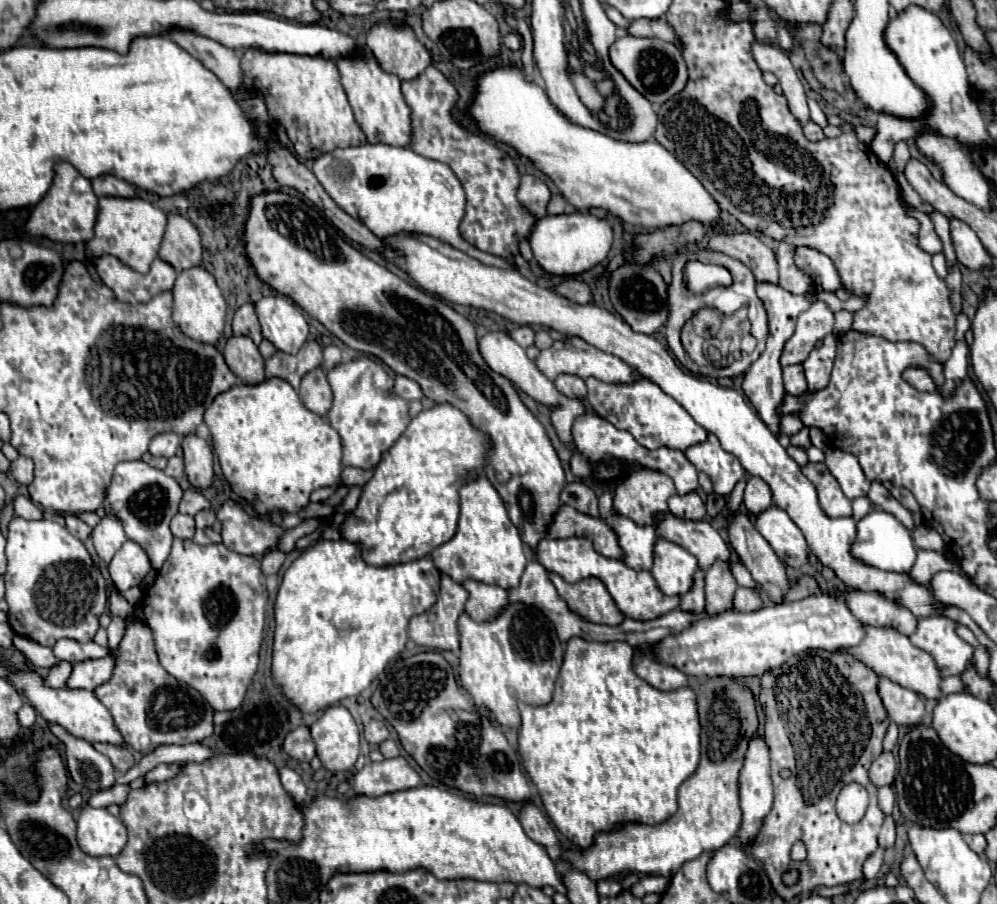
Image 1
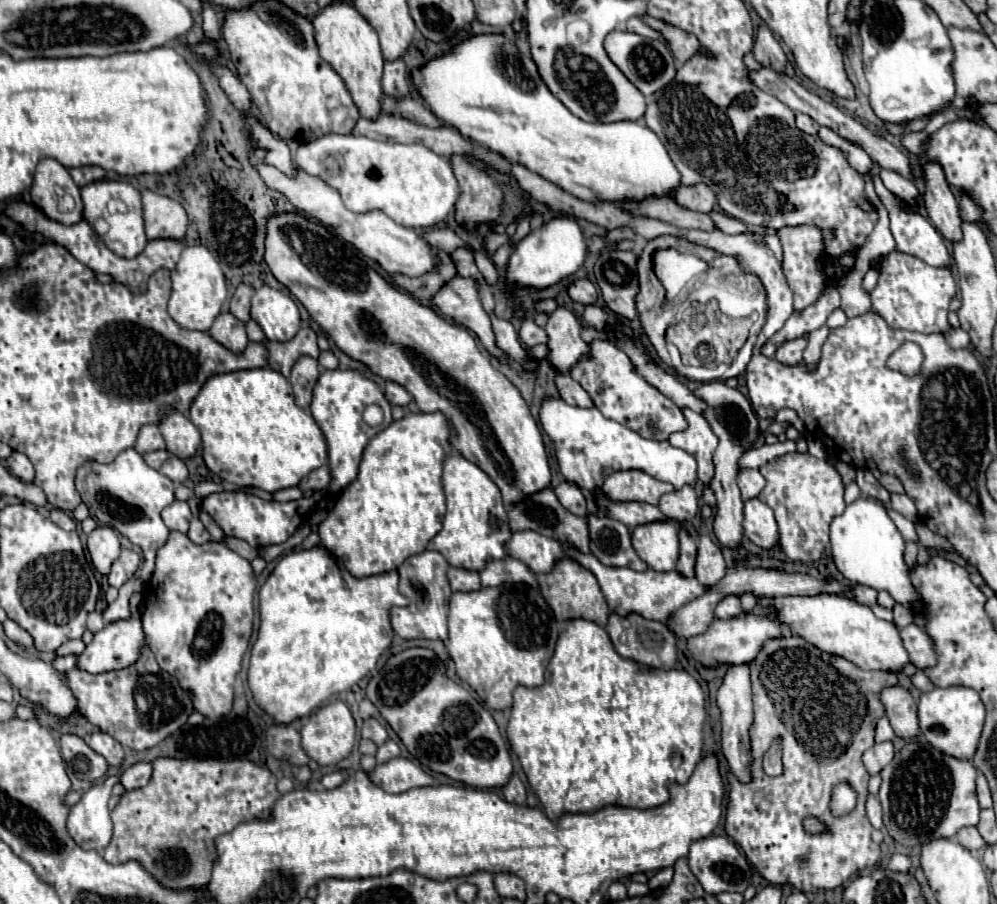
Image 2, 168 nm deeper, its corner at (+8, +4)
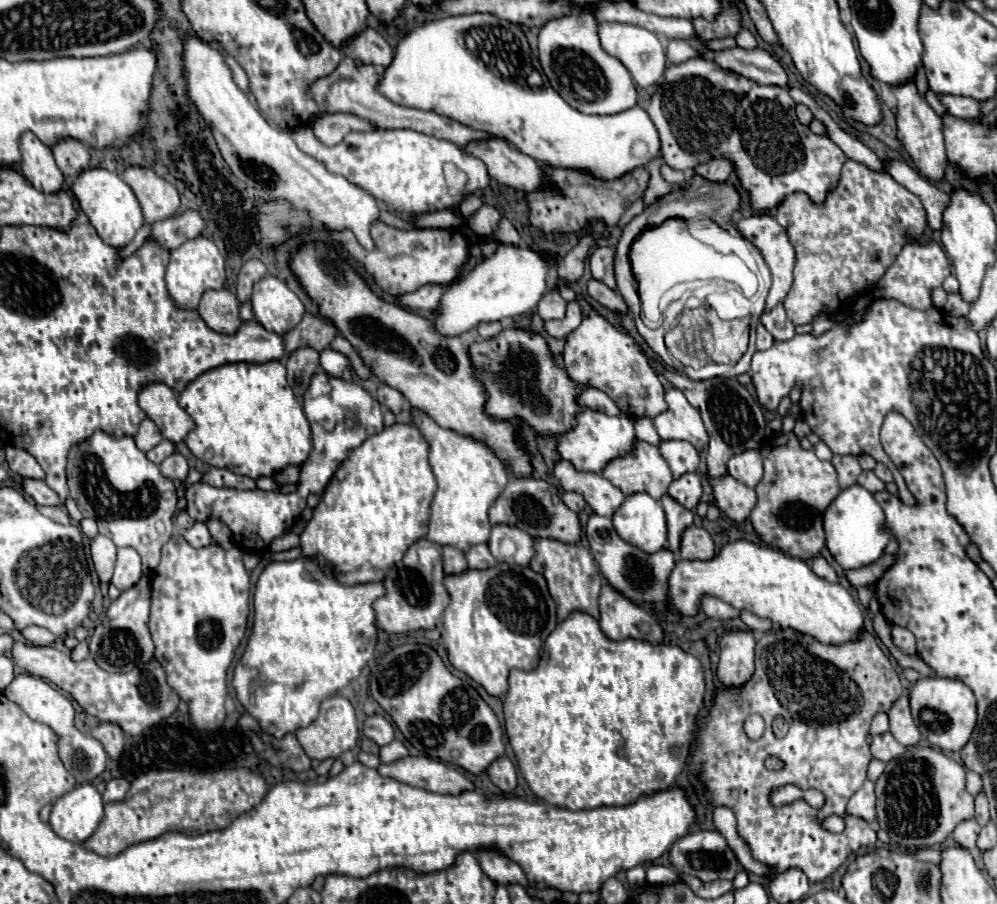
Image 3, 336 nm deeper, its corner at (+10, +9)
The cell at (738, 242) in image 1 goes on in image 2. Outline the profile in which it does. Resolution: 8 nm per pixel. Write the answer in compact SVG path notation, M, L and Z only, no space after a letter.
M672 196L666 198L650 198L650 200L642 200L638 204L634 202L624 202L626 208L636 210L638 214L644 216L654 216L658 220L666 220L678 228L694 228L694 230L704 230L704 232L714 232L718 230L718 226L714 224L714 220L708 214L700 214L700 212L690 212L680 208Z

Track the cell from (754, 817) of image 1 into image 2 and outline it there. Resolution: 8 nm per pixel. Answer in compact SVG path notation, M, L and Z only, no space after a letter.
M728 666L728 672L718 690L718 706L722 712L722 754L728 760L730 772L738 782L748 784L750 764L752 764L752 746L750 746L750 728L752 728L752 690L750 690L750 672L748 666Z

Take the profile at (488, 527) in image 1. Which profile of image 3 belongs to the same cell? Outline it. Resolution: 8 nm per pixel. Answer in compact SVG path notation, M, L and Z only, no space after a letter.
M410 411L410 423L414 423L428 441L428 461L438 481L436 495L430 503L430 525L426 539L440 545L452 545L466 551L470 545L486 543L490 535L488 509L506 487L510 473L494 449L474 437L460 435L452 429L436 425L432 417L422 411Z

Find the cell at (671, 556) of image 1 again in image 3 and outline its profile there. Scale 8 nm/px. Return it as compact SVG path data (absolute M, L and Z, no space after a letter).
M648 493L628 495L614 511L612 523L624 541L640 547L644 553L656 553L666 547L664 509Z

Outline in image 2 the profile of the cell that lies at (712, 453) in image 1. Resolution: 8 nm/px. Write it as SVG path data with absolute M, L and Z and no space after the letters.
M684 410L684 416L688 420L688 428L684 432L674 432L668 442L676 448L686 450L692 454L698 462L698 480L708 484L714 478L714 450L718 446L718 438L712 432L710 424L702 414L696 414L692 410Z

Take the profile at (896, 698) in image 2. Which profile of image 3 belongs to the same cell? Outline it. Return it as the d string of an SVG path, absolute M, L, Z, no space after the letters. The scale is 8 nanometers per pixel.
M902 695L892 705L892 709L888 711L888 717L890 717L890 733L896 737L898 743L902 743L904 747L914 747L920 741L920 731L912 721L906 695Z

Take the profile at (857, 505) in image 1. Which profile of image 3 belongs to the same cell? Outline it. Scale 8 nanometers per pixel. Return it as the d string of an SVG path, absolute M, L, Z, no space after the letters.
M834 455L832 465L834 465L836 473L838 473L838 481L840 481L842 489L854 485L858 475L862 473L858 457L854 457L854 455Z

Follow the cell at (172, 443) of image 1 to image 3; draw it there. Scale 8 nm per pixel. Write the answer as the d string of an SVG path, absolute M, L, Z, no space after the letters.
M144 419L142 423L140 423L140 429L138 429L138 433L134 435L134 441L136 441L136 447L140 449L140 451L150 451L152 447L156 447L160 441L162 441L164 437L162 437L162 433L160 433L160 429L156 427L156 423L152 421L152 419Z

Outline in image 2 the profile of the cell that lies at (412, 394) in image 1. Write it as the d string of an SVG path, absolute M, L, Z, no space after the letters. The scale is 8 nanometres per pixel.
M386 382L386 398L390 400L390 404L398 404L398 406L408 406L412 402L412 396L406 392L406 388L402 388L396 382Z

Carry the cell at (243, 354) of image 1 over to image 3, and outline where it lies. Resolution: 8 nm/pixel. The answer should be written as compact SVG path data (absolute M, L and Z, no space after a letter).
M208 289L198 305L204 323L218 333L236 333L242 319L238 315L238 299L228 289Z

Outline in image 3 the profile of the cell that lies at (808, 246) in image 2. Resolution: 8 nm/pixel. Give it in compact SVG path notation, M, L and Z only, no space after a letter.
M846 159L838 185L828 191L822 203L814 203L806 193L792 193L778 205L776 219L786 227L796 249L794 285L784 299L788 319L794 325L806 325L820 313L836 315L850 309L856 295L868 293L878 285L908 239L918 241L926 233L926 211L920 199L906 187L900 187L900 183L896 183L888 173L872 171L852 159Z

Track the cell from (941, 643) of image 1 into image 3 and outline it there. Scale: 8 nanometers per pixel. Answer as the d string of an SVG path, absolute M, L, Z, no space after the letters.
M892 627L892 641L894 645L904 653L904 655L914 655L916 653L916 639L914 635L904 629L904 627Z

